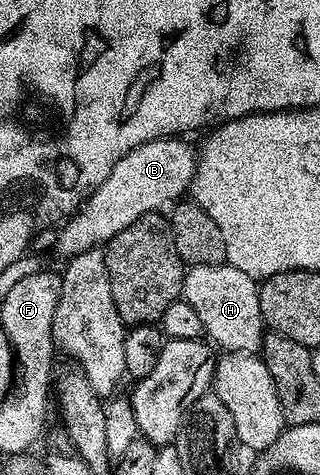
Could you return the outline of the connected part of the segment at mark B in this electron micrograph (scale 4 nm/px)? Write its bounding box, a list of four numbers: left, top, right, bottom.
[57,137,198,256]

